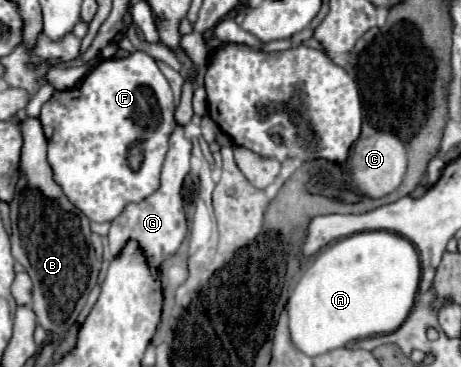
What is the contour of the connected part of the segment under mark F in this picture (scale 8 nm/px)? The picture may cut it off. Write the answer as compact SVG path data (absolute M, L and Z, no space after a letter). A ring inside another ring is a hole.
M134 51L132 55L128 55L126 59L106 59L106 61L100 61L94 69L90 69L90 73L84 77L82 85L78 87L72 87L72 89L64 89L64 91L56 91L44 105L42 105L42 111L40 111L40 123L42 123L42 129L44 129L44 137L48 141L48 163L52 167L52 173L54 173L54 181L62 187L64 195L70 199L70 203L74 207L78 207L90 221L96 221L96 223L104 223L104 221L112 221L116 219L126 205L130 203L138 203L142 201L144 197L148 197L150 193L156 191L156 185L160 183L160 169L162 169L162 163L164 163L164 157L166 157L166 151L168 151L168 141L170 141L170 135L174 131L174 101L172 101L172 89L168 85L168 79L162 75L162 71L158 69L156 61L144 53L144 51ZM138 117L144 117L144 125L138 123ZM134 143L142 143L140 145L140 151L136 151L136 155L130 151Z

